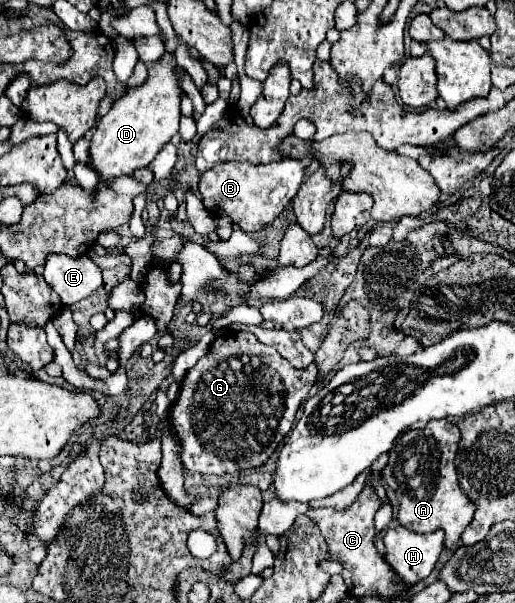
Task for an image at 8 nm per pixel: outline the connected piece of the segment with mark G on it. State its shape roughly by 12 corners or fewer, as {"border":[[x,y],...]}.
{"border":[[226,331],[170,407],[192,473],[260,467],[318,381]]}

